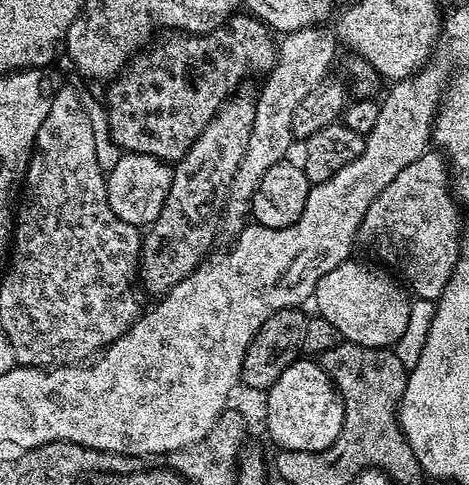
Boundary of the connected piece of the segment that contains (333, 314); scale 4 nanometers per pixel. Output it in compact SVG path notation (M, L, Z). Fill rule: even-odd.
M354 261L340 263L313 283L317 317L328 320L328 324L336 328L339 339L361 346L393 347L404 336L404 328L408 328L408 316L412 313L411 295L402 291L403 283L393 273L377 265Z

